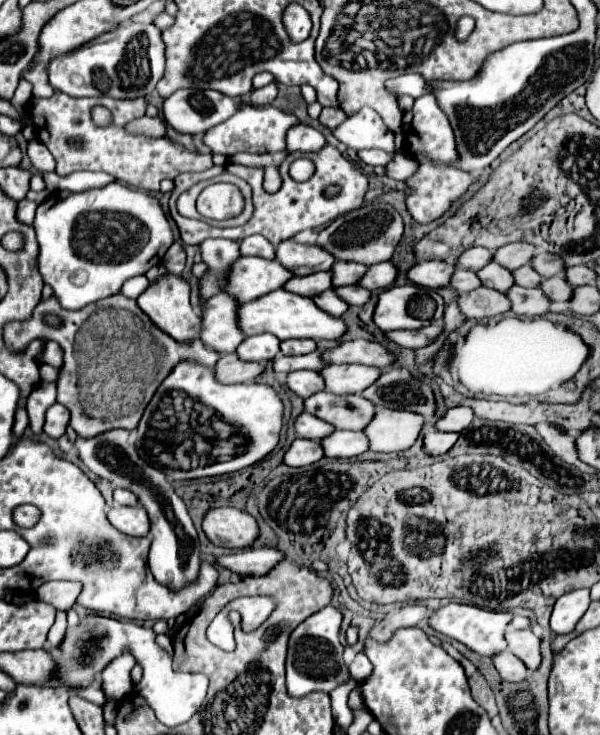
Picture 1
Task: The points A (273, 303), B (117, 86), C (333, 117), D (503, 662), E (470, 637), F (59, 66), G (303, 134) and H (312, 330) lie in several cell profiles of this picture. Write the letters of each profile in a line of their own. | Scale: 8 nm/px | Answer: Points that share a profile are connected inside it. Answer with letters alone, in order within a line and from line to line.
A H
B F
C
D
E
G

